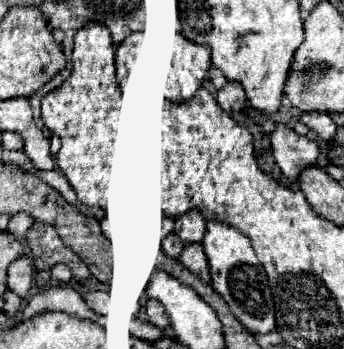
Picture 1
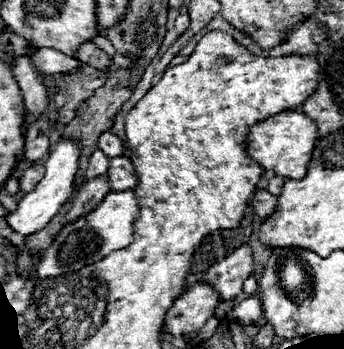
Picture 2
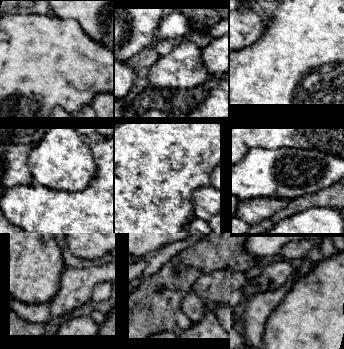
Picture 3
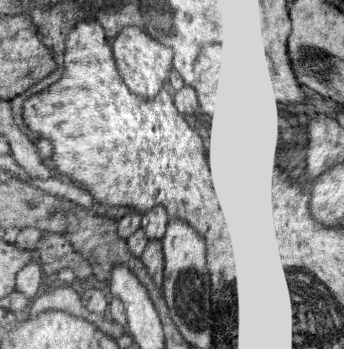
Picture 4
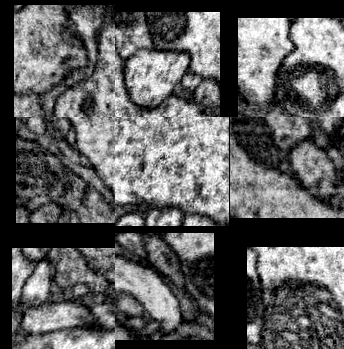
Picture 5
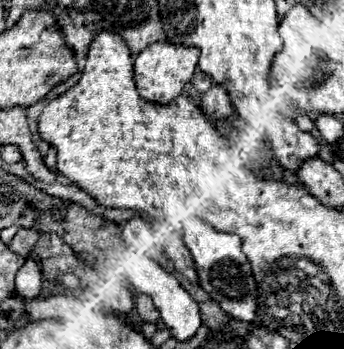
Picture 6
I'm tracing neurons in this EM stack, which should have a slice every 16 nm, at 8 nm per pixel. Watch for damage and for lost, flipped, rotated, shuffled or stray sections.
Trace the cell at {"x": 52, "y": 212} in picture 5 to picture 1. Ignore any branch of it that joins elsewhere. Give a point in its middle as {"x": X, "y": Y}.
{"x": 20, "y": 223}

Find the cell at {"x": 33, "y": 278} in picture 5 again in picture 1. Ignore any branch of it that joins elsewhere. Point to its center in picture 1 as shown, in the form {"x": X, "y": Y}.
{"x": 20, "y": 276}

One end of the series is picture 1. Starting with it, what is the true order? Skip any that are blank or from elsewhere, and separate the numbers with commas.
1, 4, 3, 6, 2, 5

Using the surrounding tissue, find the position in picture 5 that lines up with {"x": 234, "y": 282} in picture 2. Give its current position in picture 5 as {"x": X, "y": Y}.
{"x": 295, "y": 122}

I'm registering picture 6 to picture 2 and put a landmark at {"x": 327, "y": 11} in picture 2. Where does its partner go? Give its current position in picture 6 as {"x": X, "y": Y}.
{"x": 55, "y": 0}

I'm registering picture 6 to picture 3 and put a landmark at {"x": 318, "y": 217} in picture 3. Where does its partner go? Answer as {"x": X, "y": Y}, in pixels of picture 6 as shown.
{"x": 189, "y": 313}

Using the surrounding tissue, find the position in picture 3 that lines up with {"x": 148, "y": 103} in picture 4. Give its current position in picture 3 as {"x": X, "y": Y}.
{"x": 99, "y": 175}

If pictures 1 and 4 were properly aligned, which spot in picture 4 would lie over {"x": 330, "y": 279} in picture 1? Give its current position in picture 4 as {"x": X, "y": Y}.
{"x": 322, "y": 275}

